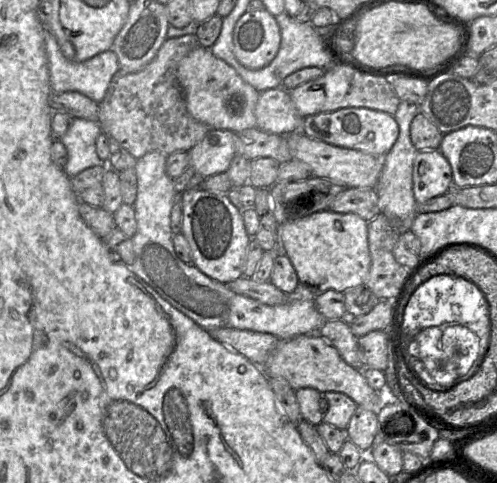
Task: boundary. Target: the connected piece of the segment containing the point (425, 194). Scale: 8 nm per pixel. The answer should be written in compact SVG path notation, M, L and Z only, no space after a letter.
M439 149L417 152L413 163L412 183L417 204L442 196L453 186L451 166Z

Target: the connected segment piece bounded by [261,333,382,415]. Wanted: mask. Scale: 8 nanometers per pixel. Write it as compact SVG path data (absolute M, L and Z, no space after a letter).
M318 333L280 340L280 345L261 367L268 378L285 380L294 391L314 388L320 393L340 392L351 398L358 407L373 411L377 415L382 409L380 393L370 387L363 371L348 365L337 349Z

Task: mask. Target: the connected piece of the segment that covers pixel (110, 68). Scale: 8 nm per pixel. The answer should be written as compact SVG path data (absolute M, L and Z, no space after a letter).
M50 21L44 26L44 44L48 59L51 90L57 93L80 92L96 103L101 103L114 74L120 69L118 57L112 49L83 61L71 61L63 54Z

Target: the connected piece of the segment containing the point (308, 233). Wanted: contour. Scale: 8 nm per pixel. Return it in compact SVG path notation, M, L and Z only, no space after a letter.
M323 210L279 226L284 250L283 254L278 255L286 255L290 259L301 284L311 287L317 293L328 290L344 292L365 285L371 257L368 222L360 216Z

